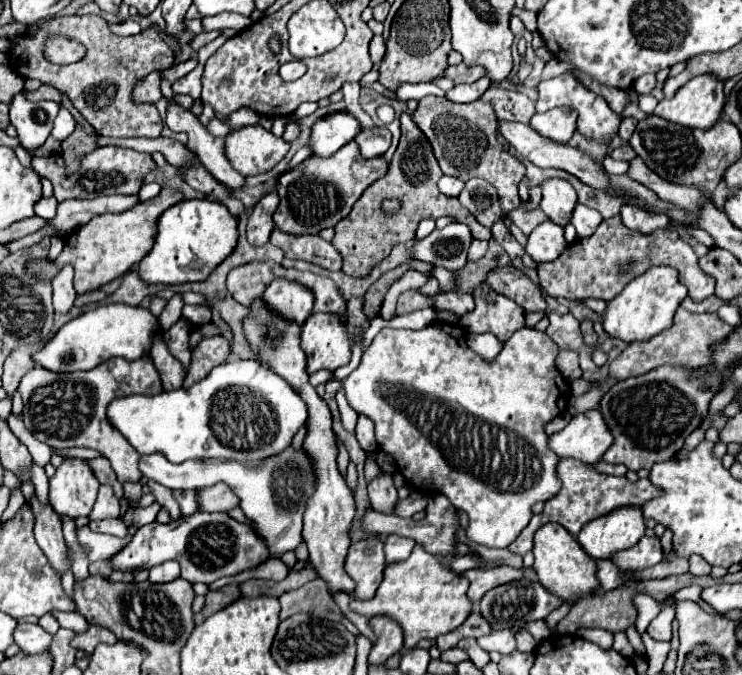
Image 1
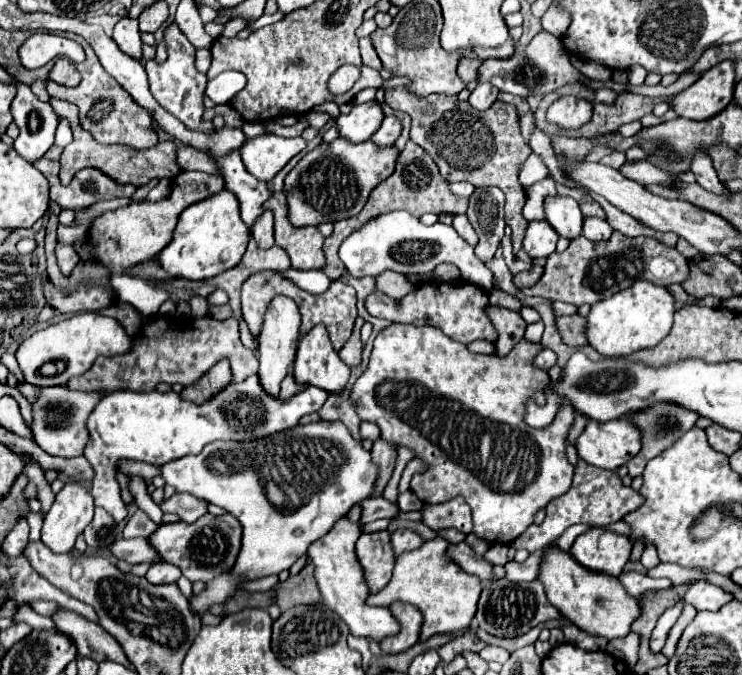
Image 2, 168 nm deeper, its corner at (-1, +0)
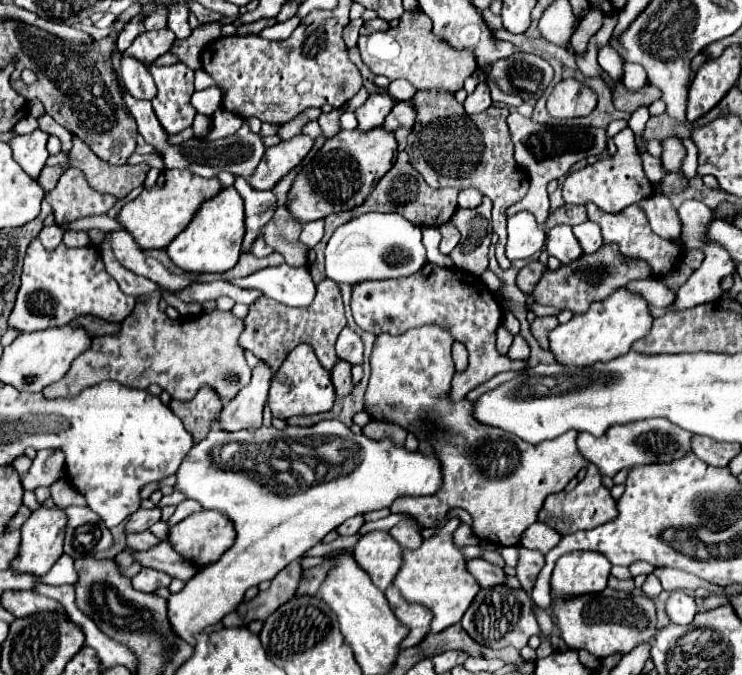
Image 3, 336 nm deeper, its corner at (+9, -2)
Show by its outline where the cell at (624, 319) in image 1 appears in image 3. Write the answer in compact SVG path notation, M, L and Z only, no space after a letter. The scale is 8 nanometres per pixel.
M619 289L605 301L597 301L587 313L573 315L567 323L557 325L549 333L549 351L561 365L589 367L597 361L611 361L625 355L633 341L645 337L651 329L653 317L649 315L647 301L641 295L631 295L627 289Z

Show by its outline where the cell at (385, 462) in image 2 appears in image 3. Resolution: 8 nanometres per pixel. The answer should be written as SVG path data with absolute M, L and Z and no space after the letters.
M371 419L369 425L363 427L363 433L365 433L367 437L373 437L373 439L393 437L395 441L405 441L407 429L403 429L403 427L399 427L399 425L393 425L393 423L387 423L387 421L375 421L375 419Z

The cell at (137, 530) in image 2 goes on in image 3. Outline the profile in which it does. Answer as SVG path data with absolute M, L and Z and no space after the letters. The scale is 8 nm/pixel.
M145 531L145 533L131 533L127 537L127 543L131 545L131 549L135 551L149 551L151 547L159 545L159 539L151 533L151 531Z

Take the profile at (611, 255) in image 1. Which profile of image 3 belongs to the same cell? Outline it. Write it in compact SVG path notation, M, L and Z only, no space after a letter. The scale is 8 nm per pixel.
M603 245L597 253L593 255L581 255L581 259L561 265L557 271L547 271L545 277L539 281L537 289L533 291L533 299L541 305L553 305L559 309L569 309L571 313L585 313L591 303L603 301L617 289L625 287L633 279L647 279L651 277L649 265L645 261L637 259L627 259L617 253L611 245Z

